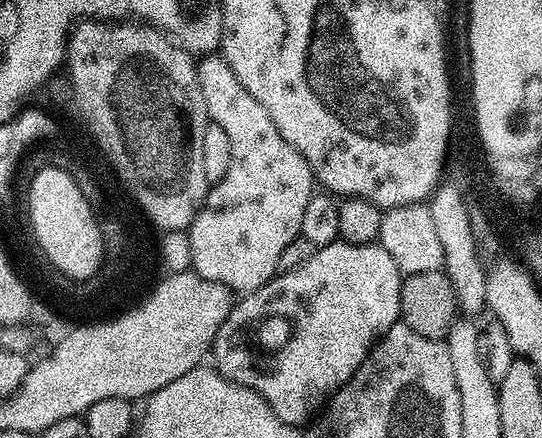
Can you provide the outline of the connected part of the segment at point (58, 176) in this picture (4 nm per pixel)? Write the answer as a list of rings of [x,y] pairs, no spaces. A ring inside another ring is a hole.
[[[44,167],[27,184],[28,217],[30,235],[36,238],[35,246],[43,253],[44,258],[67,279],[75,281],[91,280],[95,271],[102,267],[104,260],[103,234],[100,232],[101,220],[92,212],[90,199],[83,195],[83,189],[72,177],[60,167]]]

